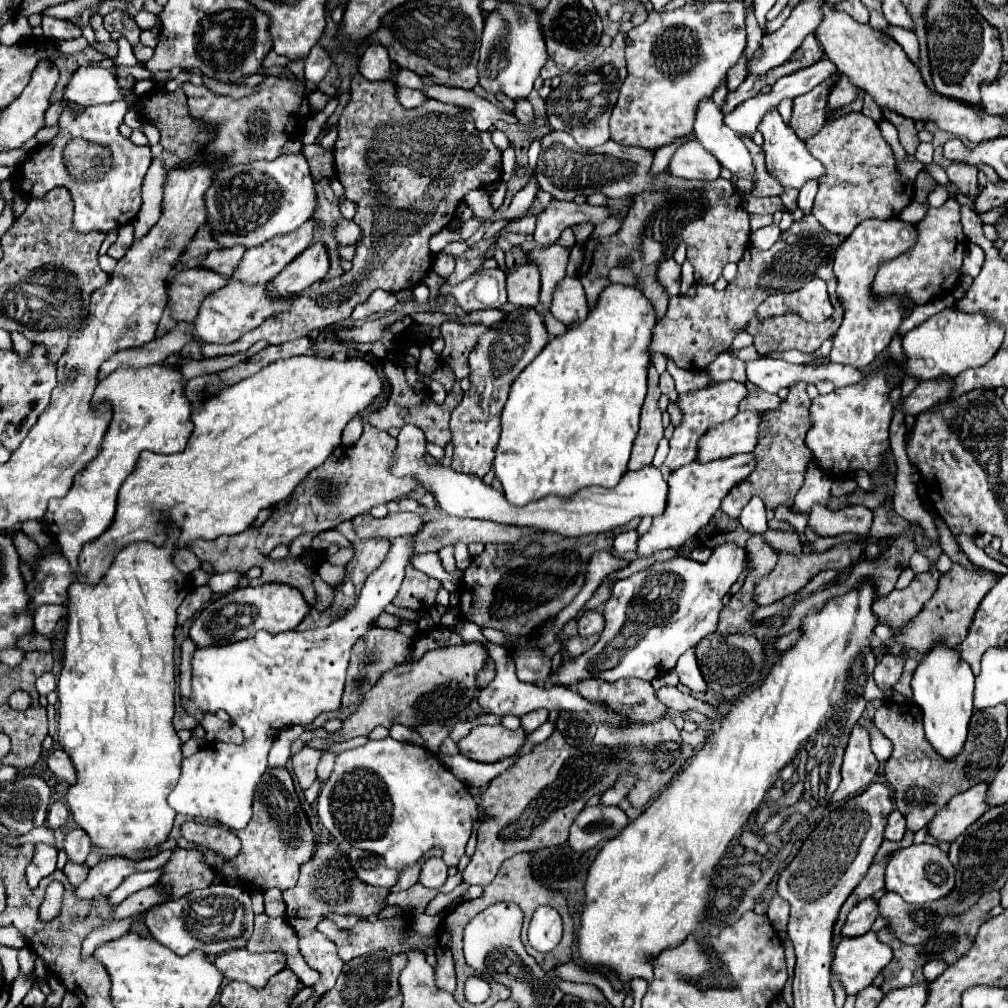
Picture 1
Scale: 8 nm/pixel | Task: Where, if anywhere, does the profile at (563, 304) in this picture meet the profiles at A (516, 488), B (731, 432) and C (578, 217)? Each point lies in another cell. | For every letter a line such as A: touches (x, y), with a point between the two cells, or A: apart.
A: touches (580, 321)
B: apart
C: apart

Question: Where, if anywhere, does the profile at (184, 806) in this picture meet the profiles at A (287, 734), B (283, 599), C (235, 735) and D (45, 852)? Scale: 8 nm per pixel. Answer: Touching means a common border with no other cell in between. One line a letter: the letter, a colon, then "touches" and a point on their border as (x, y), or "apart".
A: touches (273, 736)
B: touches (258, 631)
C: touches (232, 743)
D: apart

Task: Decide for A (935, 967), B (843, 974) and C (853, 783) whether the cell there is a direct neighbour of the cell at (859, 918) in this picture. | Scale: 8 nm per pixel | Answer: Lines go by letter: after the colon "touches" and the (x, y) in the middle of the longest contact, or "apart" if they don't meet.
A: apart
B: touches (857, 935)
C: apart

